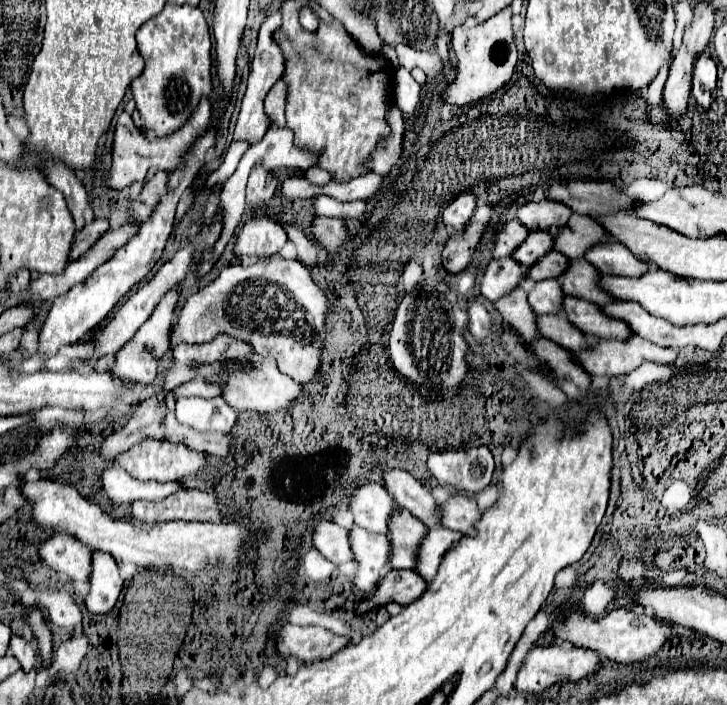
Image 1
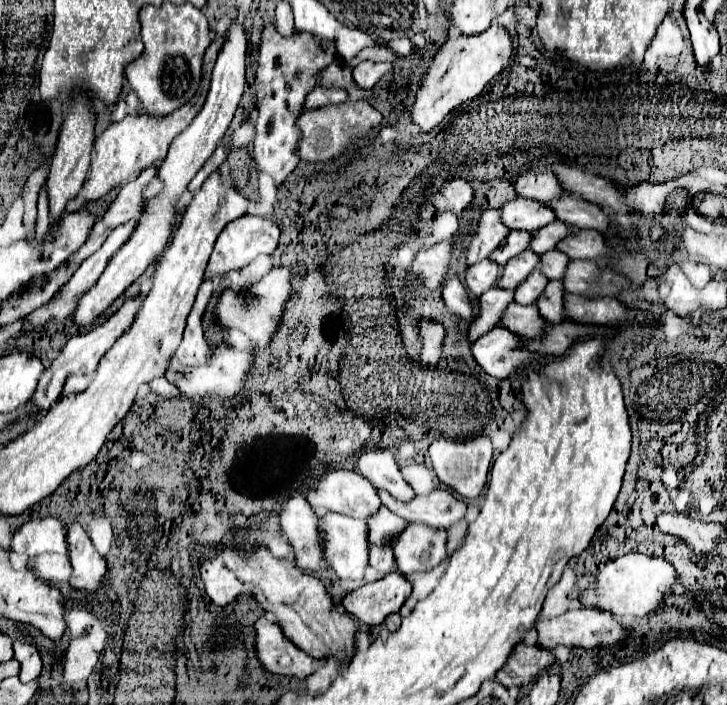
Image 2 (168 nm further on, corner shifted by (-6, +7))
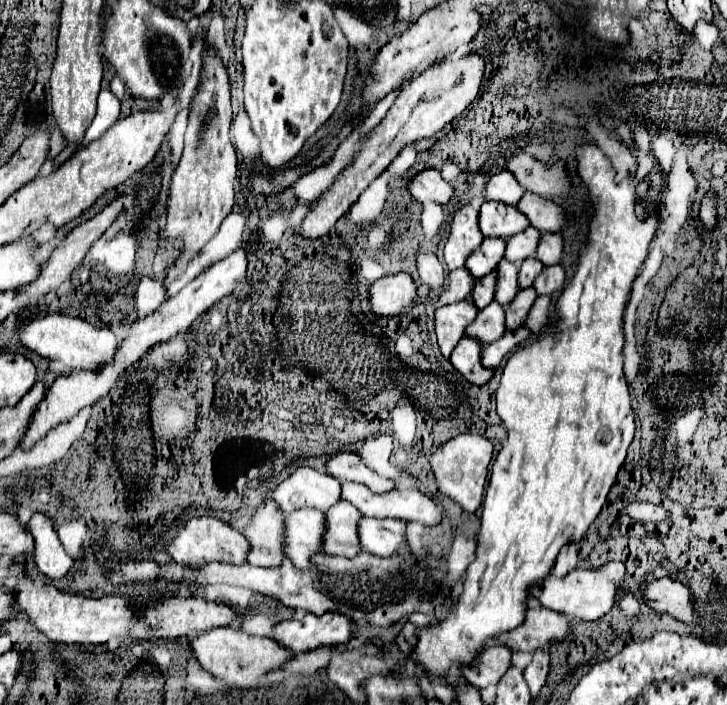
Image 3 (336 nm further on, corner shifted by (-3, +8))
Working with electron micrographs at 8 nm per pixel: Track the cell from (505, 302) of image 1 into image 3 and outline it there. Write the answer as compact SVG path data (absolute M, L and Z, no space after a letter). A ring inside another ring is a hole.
M470 300L448 304L434 312L434 330L438 338L438 350L444 358L450 356L460 338L464 338L464 330L468 322L476 318L478 310Z

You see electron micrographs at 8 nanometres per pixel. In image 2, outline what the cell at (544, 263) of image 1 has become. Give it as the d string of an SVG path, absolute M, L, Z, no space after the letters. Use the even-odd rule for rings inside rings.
M523 251L521 255L511 259L503 267L503 273L499 277L497 287L505 287L505 289L519 287L519 283L523 283L523 279L527 279L527 275L539 265L539 259L541 259L541 255L535 255L531 251Z

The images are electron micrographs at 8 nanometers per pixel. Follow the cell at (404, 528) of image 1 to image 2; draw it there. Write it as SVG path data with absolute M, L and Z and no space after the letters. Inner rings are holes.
M381 507L375 517L367 519L369 525L369 565L375 567L379 573L389 573L395 569L395 555L391 551L391 539L403 531L403 527L409 525L409 521L403 521L399 515L389 511L387 507Z

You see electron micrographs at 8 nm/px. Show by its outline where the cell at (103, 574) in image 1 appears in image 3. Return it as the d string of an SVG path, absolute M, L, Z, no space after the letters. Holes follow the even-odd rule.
M32 514L26 522L26 530L34 538L32 558L38 570L52 580L62 578L72 568L74 560L64 552L52 520L44 514Z

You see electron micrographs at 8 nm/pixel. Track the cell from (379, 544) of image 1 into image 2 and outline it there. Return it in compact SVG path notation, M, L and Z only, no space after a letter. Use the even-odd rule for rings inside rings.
M331 513L327 517L321 517L321 531L325 535L325 559L327 563L337 571L341 579L351 581L363 581L365 567L369 565L369 535L367 535L367 523L361 519L351 519L339 513Z

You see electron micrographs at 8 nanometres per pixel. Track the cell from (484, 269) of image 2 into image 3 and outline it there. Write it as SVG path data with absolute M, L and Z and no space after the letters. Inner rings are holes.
M460 268L448 274L448 286L444 286L444 290L440 292L438 300L436 300L436 308L452 304L452 302L462 302L470 296L474 286L474 278L468 274L468 270Z

